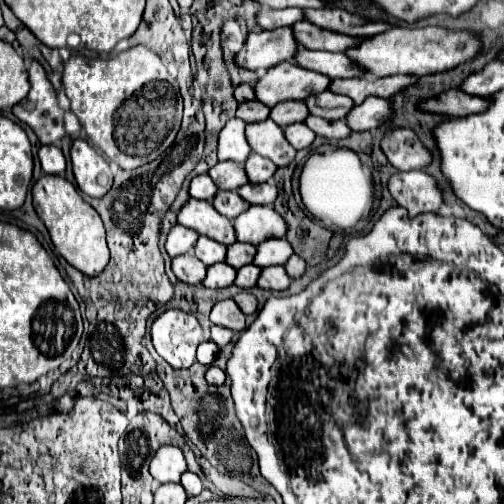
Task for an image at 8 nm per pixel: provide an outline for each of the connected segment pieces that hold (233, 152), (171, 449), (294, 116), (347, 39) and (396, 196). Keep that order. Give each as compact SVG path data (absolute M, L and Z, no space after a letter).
M231 118L223 130L219 132L219 140L217 140L217 156L219 160L233 160L243 164L247 160L247 156L251 154L251 148L245 140L245 122L239 118Z
M161 446L151 460L151 476L159 484L179 482L185 470L187 470L187 464L185 464L183 452L175 446Z
M287 100L287 102L279 102L277 106L271 108L269 118L279 124L281 128L295 124L295 122L303 122L309 116L307 106L301 100Z
M301 20L299 24L293 24L291 30L295 32L295 40L299 40L299 46L307 50L345 52L349 48L355 48L361 40L361 38L351 38L351 36L343 36L343 34L317 28L315 24L307 24L305 20Z
M423 170L397 172L389 178L387 188L393 200L403 206L411 218L421 212L437 212L437 208L443 204L435 180Z

